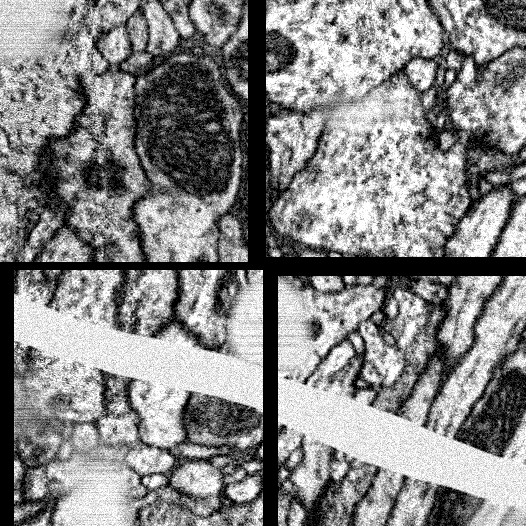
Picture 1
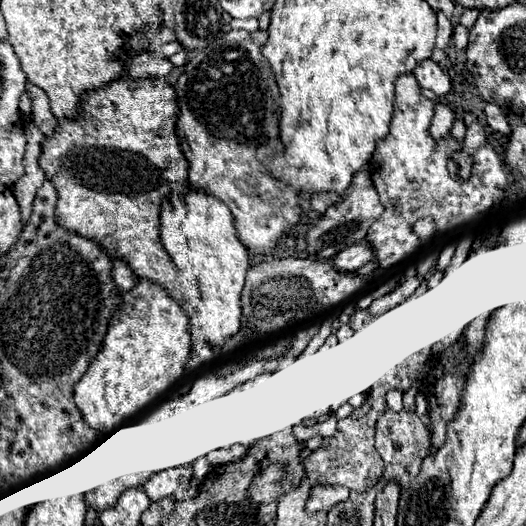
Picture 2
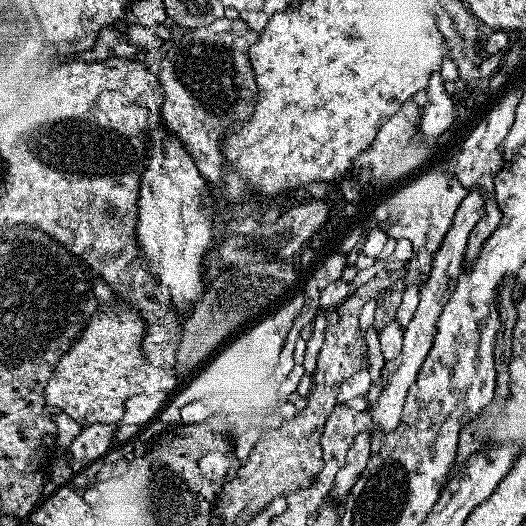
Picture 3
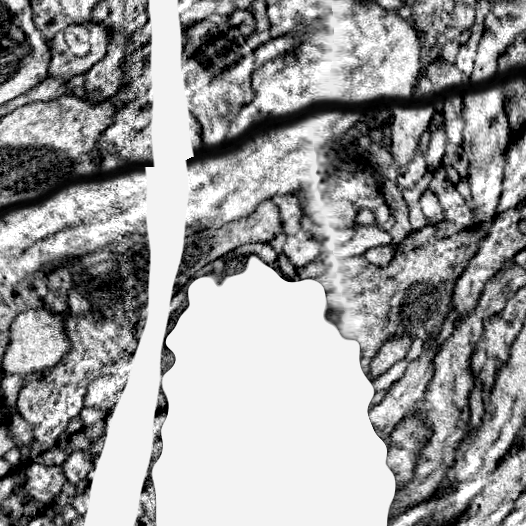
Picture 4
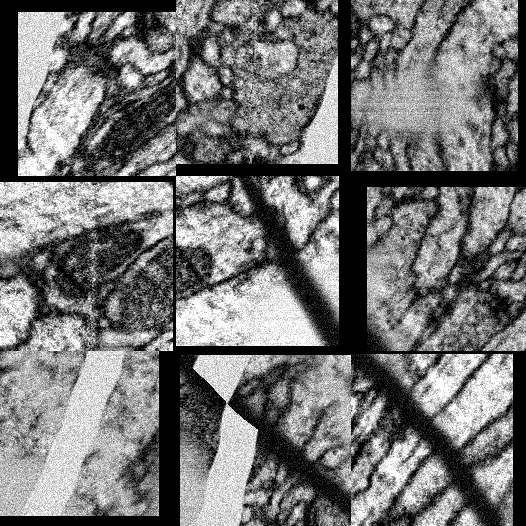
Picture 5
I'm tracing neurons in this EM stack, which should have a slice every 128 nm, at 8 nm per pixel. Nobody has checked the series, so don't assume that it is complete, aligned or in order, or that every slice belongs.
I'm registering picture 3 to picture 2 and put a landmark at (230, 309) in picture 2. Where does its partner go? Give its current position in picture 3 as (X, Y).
(201, 305)

